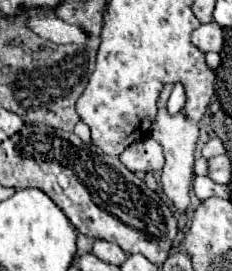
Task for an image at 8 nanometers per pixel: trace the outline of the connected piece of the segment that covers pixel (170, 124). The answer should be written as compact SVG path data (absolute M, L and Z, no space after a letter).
M166 84L164 90L160 92L160 98L158 98L158 114L150 126L150 136L162 146L164 150L164 158L166 158L166 164L160 172L160 178L162 178L162 190L164 194L174 202L174 206L178 210L186 210L188 204L190 204L190 186L192 186L192 178L194 178L194 172L192 172L192 164L194 164L194 150L198 146L198 138L200 138L200 128L198 128L198 122L190 120L186 110L180 110L176 116L170 116L168 110L166 110L166 102L168 102L168 96L172 92L172 84Z

